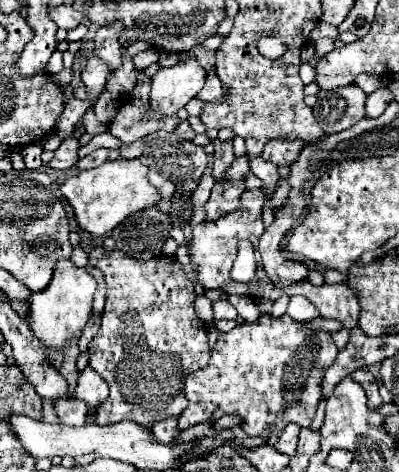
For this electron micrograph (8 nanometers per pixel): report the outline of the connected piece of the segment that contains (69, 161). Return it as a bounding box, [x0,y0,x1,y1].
[50,137,78,169]

